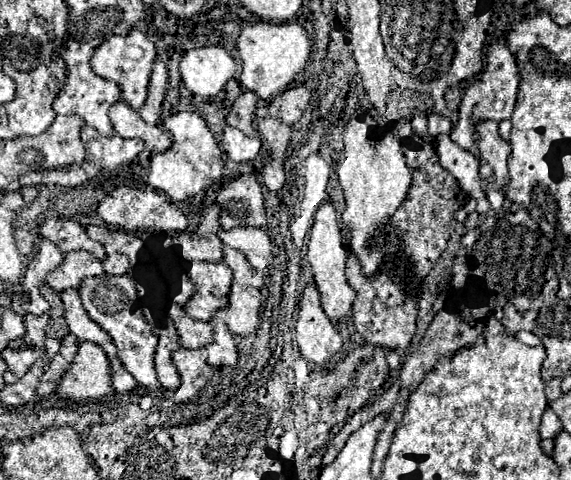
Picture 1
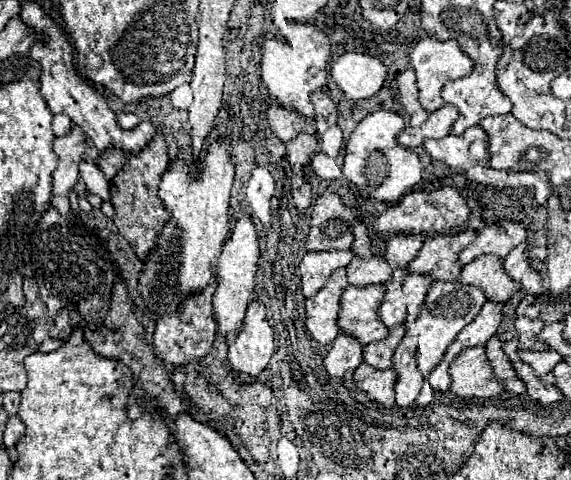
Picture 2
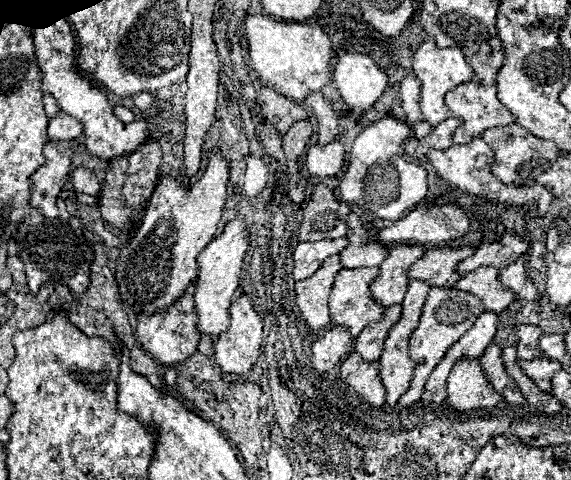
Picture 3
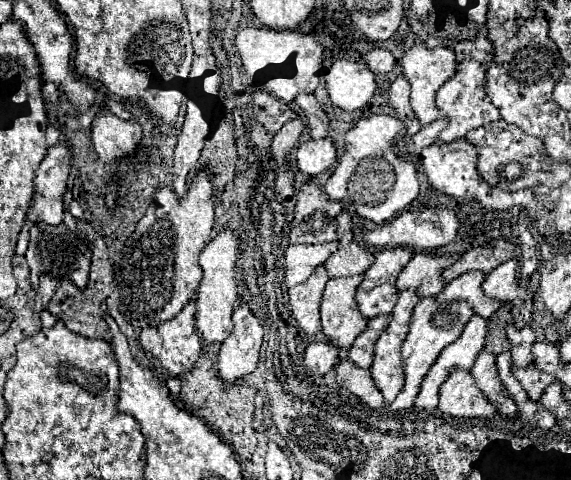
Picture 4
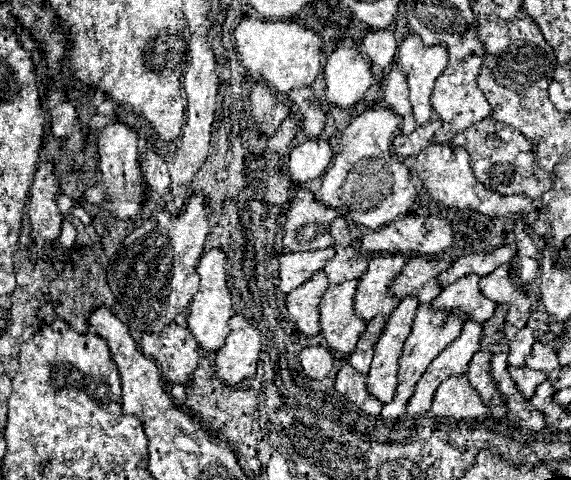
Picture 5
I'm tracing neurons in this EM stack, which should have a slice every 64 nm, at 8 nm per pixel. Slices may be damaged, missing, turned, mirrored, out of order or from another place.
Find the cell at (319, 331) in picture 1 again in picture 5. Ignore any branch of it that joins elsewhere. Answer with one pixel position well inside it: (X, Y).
(236, 363)

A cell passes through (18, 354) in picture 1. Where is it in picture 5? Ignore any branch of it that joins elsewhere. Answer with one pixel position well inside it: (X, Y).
(527, 380)

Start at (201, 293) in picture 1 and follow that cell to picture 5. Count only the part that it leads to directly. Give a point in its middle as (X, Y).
(342, 329)

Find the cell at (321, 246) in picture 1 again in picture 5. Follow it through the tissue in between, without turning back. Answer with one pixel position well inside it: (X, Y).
(209, 311)

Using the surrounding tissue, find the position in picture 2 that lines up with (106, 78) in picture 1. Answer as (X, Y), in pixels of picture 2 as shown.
(465, 79)

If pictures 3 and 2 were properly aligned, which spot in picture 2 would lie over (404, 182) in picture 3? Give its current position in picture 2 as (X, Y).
(396, 169)

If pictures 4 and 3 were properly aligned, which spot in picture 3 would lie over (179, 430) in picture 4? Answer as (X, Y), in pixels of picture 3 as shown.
(182, 434)

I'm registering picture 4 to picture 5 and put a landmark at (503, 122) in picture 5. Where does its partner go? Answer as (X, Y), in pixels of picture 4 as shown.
(505, 122)

